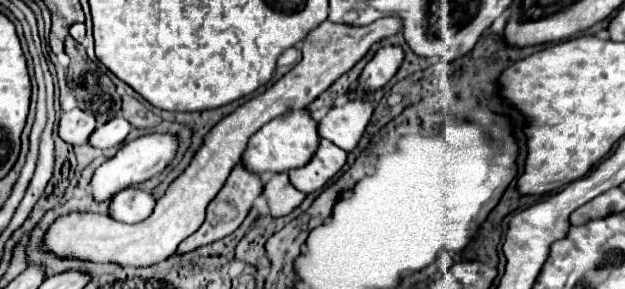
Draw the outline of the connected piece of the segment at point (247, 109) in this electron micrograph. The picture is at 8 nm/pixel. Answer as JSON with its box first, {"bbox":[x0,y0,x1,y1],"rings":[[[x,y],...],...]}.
{"bbox":[44,17,402,267],"rings":[[[382,17],[370,25],[354,27],[346,23],[330,23],[324,21],[302,43],[302,61],[286,73],[280,81],[268,87],[264,93],[252,97],[244,105],[240,105],[234,113],[224,117],[204,139],[204,145],[196,153],[190,167],[168,187],[166,195],[158,199],[154,213],[142,223],[122,223],[110,219],[106,215],[96,213],[72,213],[58,219],[44,241],[44,249],[62,255],[62,257],[80,257],[90,261],[116,261],[128,267],[154,265],[156,261],[172,255],[178,245],[190,237],[206,219],[208,203],[218,195],[224,187],[230,171],[238,165],[242,153],[248,147],[248,139],[268,121],[278,115],[284,115],[292,109],[304,109],[310,101],[314,101],[322,91],[326,91],[340,75],[352,69],[372,47],[372,43],[390,37],[402,31],[402,23],[398,17]]]}

